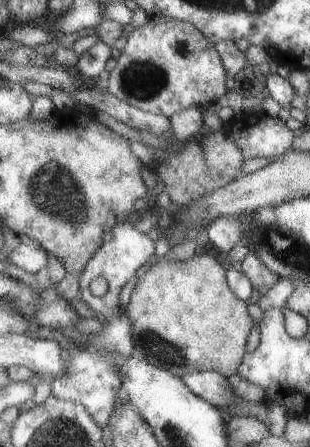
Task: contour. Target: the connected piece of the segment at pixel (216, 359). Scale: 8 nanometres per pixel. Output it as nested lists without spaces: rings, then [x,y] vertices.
[[[197,254],[194,258],[187,261],[176,262],[173,260],[167,260],[167,258],[161,258],[153,264],[144,269],[136,283],[136,287],[132,292],[129,304],[126,306],[126,312],[131,318],[133,324],[133,337],[136,342],[136,352],[134,358],[139,360],[145,360],[145,362],[156,365],[158,368],[163,368],[168,372],[171,372],[174,376],[183,377],[188,373],[198,371],[214,371],[221,374],[225,379],[230,377],[236,369],[240,367],[239,362],[244,359],[245,354],[245,342],[247,342],[247,334],[249,330],[253,328],[253,320],[249,317],[246,310],[245,302],[235,297],[226,284],[224,275],[225,270],[216,262],[209,254]]]

